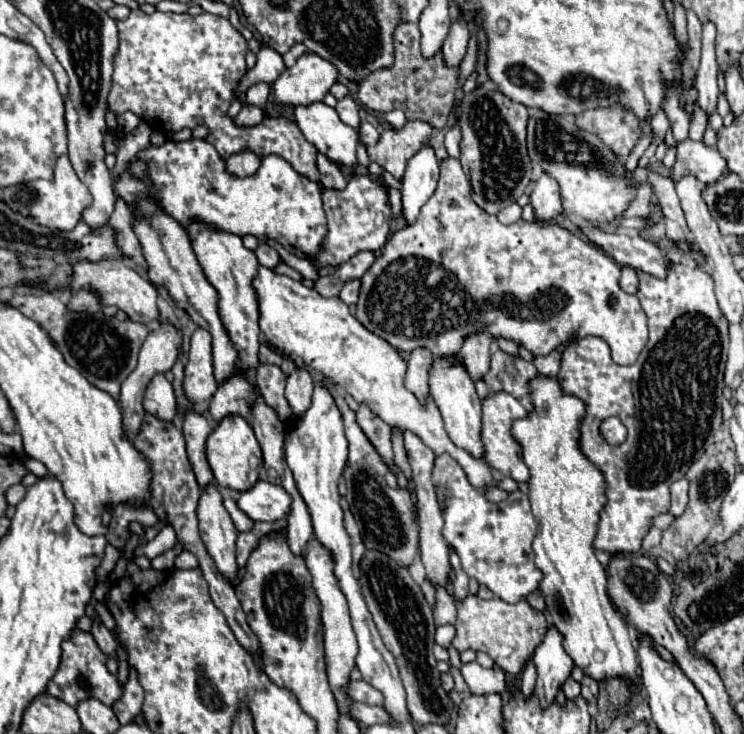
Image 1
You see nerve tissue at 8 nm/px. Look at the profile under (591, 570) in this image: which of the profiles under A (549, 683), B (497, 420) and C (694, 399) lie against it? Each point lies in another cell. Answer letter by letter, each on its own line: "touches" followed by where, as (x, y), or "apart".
A: touches (562, 643)
B: touches (521, 447)
C: touches (586, 457)

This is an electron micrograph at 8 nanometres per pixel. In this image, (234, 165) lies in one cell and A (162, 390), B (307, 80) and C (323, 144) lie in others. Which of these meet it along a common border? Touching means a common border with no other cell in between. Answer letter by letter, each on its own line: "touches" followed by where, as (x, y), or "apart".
A: apart
B: apart
C: apart

